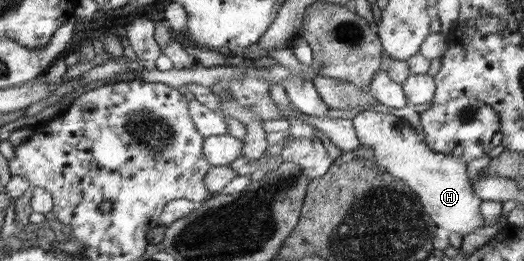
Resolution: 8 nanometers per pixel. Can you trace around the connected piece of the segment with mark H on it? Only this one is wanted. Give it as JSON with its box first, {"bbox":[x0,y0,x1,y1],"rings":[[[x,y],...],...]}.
{"bbox":[351,109,485,237],"rings":[[[368,109],[360,111],[351,121],[361,145],[373,150],[376,164],[394,178],[406,182],[424,204],[428,216],[440,228],[464,237],[476,228],[485,226],[485,216],[480,211],[483,200],[468,178],[468,168],[464,161],[431,149],[421,140],[415,128],[402,117]]]}

